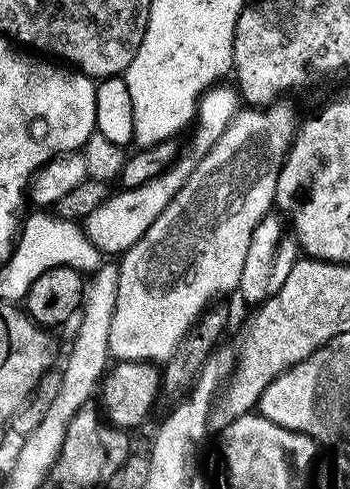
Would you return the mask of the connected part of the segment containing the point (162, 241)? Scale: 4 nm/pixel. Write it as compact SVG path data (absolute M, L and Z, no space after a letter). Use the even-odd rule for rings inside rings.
M275 100L265 108L239 109L228 128L224 128L220 140L212 144L203 158L195 161L194 171L180 192L176 192L168 208L156 216L156 224L152 224L152 228L148 228L148 232L144 232L144 236L140 236L140 240L136 240L136 244L132 244L121 257L119 294L108 336L110 353L115 359L165 363L174 357L178 346L198 325L198 319L211 303L226 296L229 290L238 290L252 232L263 216L271 213L276 180L299 125L300 117L286 100Z

